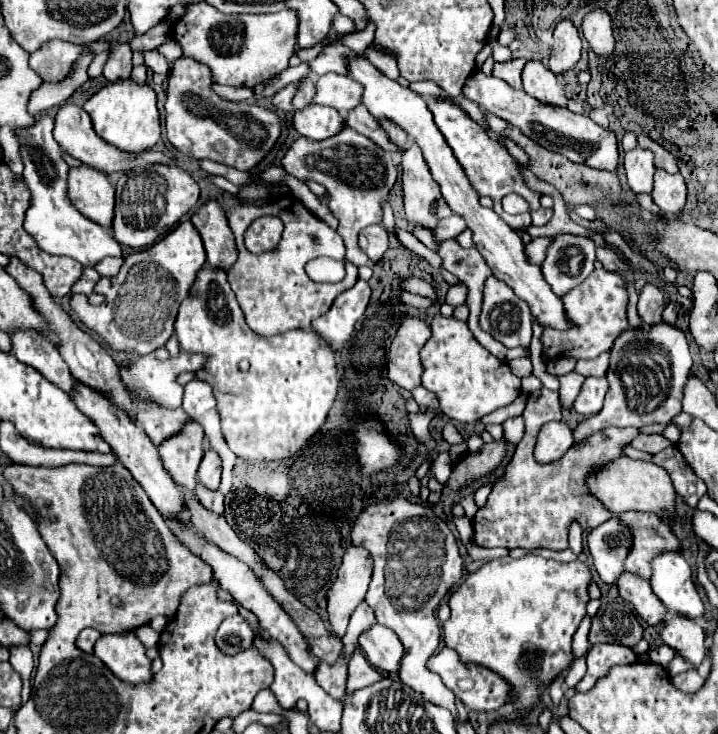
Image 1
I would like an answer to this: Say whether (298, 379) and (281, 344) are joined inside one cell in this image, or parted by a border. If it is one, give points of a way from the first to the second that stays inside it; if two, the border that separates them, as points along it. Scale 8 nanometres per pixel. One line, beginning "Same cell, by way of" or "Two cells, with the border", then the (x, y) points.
Same cell, by way of (286, 367)

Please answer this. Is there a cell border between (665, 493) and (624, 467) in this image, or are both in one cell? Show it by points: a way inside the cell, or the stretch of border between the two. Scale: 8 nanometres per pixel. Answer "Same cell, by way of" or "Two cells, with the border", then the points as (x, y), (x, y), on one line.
Same cell, by way of (646, 478)

